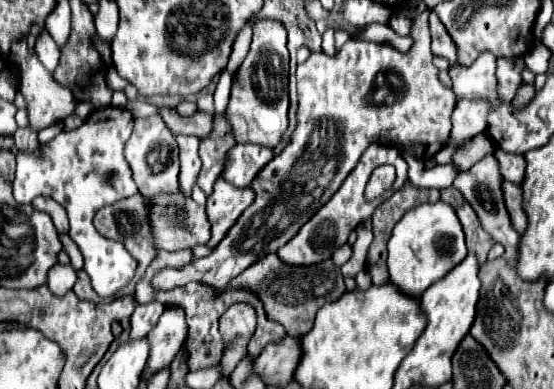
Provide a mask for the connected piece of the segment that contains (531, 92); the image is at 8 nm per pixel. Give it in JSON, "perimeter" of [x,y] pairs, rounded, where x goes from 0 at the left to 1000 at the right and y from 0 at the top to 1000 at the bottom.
{"perimeter":[[[940,216],[940,226],[933,231],[933,247],[926,257],[926,267],[933,267],[933,278],[940,278],[940,267],[955,267],[955,257],[966,247],[966,226],[962,216]]]}

